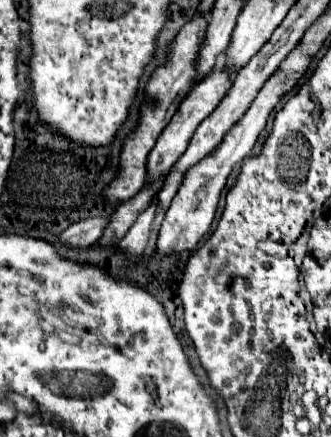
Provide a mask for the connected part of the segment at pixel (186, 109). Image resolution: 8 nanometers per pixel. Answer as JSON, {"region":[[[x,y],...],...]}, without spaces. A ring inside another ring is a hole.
{"region":[[[214,68],[200,84],[196,84],[190,94],[182,100],[180,108],[176,110],[176,114],[172,116],[170,124],[164,128],[164,132],[160,134],[156,146],[152,148],[152,152],[148,154],[148,162],[146,162],[146,178],[162,178],[162,174],[168,174],[170,168],[176,164],[176,160],[184,154],[194,130],[198,128],[198,124],[218,106],[218,102],[222,100],[222,96],[226,94],[226,90],[230,88],[230,74],[226,74],[222,68]]]}

